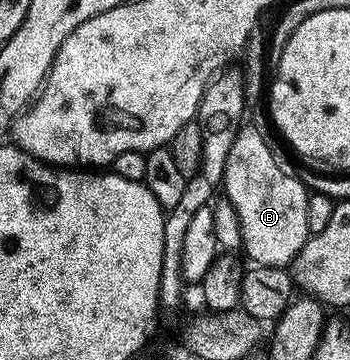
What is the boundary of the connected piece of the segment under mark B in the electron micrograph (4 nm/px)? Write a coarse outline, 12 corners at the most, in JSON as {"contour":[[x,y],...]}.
{"contour":[[239,129],[225,201],[259,266],[289,267],[311,235],[308,187],[260,131]]}

